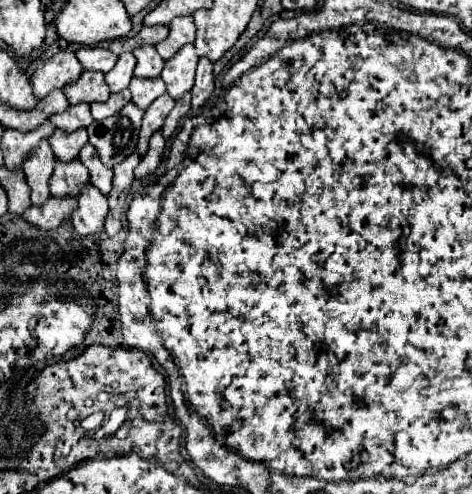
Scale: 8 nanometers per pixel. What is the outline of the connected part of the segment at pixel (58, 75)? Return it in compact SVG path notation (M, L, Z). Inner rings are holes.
M57 52L47 64L43 64L31 78L33 94L43 100L51 90L63 90L83 74L83 68L73 52Z

